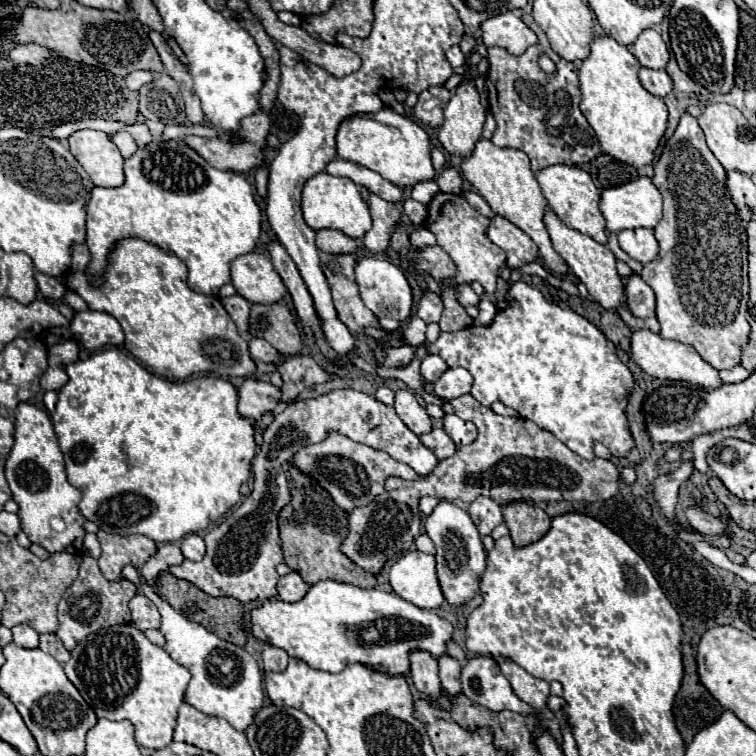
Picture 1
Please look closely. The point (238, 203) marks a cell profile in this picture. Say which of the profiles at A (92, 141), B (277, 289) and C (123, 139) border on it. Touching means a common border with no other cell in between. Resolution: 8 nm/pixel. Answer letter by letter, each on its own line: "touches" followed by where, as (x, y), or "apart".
A: touches (117, 186)
B: touches (238, 257)
C: touches (132, 154)

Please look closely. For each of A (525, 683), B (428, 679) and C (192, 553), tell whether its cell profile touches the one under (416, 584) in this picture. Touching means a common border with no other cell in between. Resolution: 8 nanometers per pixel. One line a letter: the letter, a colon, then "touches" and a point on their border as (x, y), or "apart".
A: apart
B: apart
C: apart

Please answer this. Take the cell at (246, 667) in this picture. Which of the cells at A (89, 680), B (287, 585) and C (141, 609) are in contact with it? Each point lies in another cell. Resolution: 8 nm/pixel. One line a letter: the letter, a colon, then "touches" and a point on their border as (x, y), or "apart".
A: touches (183, 667)
B: apart
C: touches (155, 605)

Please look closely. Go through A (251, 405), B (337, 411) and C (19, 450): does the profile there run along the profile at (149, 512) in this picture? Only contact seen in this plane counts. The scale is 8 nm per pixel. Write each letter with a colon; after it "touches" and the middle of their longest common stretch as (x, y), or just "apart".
A: touches (238, 411)
B: touches (251, 464)
C: touches (65, 470)

